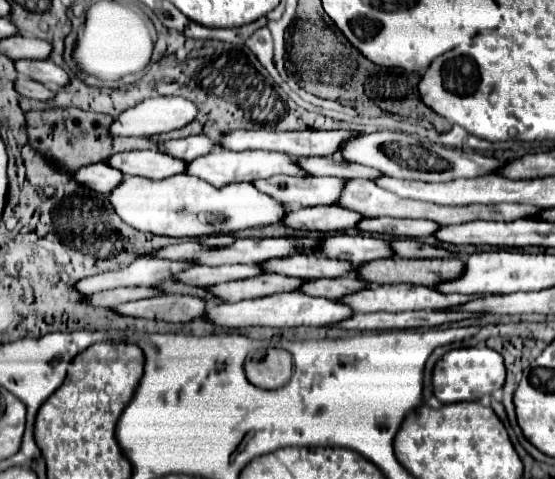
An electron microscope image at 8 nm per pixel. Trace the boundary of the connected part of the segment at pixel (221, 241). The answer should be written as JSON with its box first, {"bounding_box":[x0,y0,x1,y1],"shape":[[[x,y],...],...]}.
{"bounding_box":[203,235,235,247],"shape":[[[213,235],[213,237],[207,237],[205,241],[203,241],[203,245],[207,245],[207,247],[225,247],[225,245],[231,245],[231,243],[235,243],[235,237],[233,235]]]}

